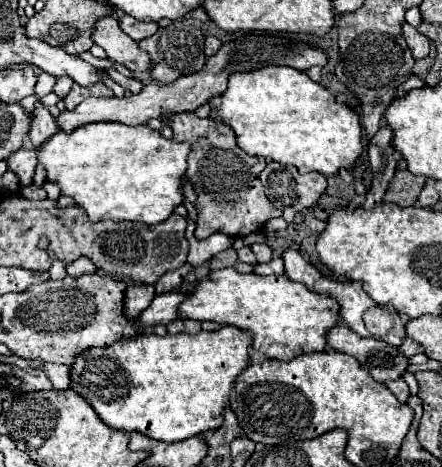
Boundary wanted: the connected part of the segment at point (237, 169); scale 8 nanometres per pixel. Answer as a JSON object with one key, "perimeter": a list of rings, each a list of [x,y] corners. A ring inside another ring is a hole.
{"perimeter":[[[172,113],[162,119],[172,127],[174,133],[202,133],[208,137],[198,137],[190,141],[192,153],[188,157],[188,179],[198,195],[198,221],[196,221],[196,239],[206,239],[212,233],[226,233],[228,237],[246,237],[250,233],[258,233],[264,225],[280,217],[282,211],[276,209],[260,183],[260,173],[266,167],[266,159],[244,153],[238,143],[234,131],[218,121],[218,119],[200,119],[194,113]]]}

